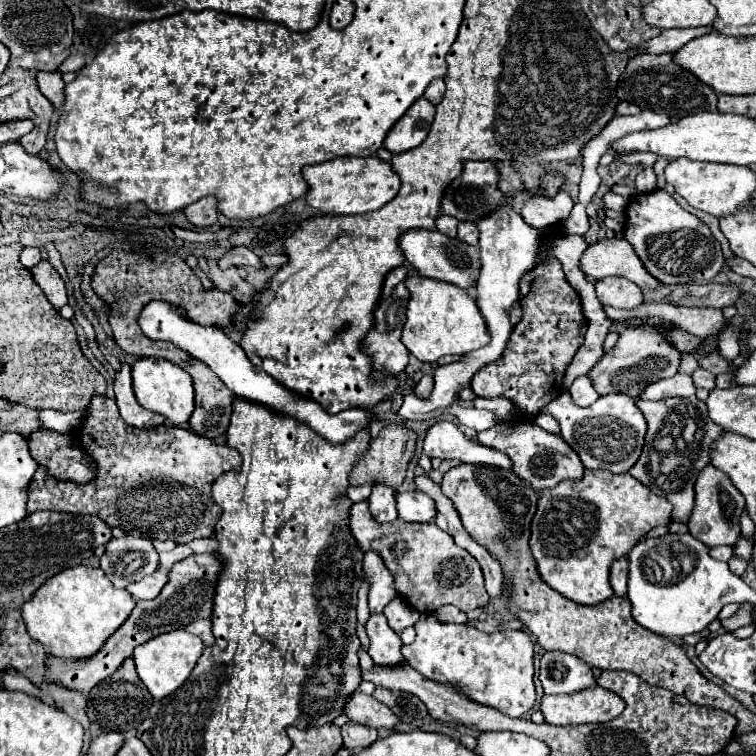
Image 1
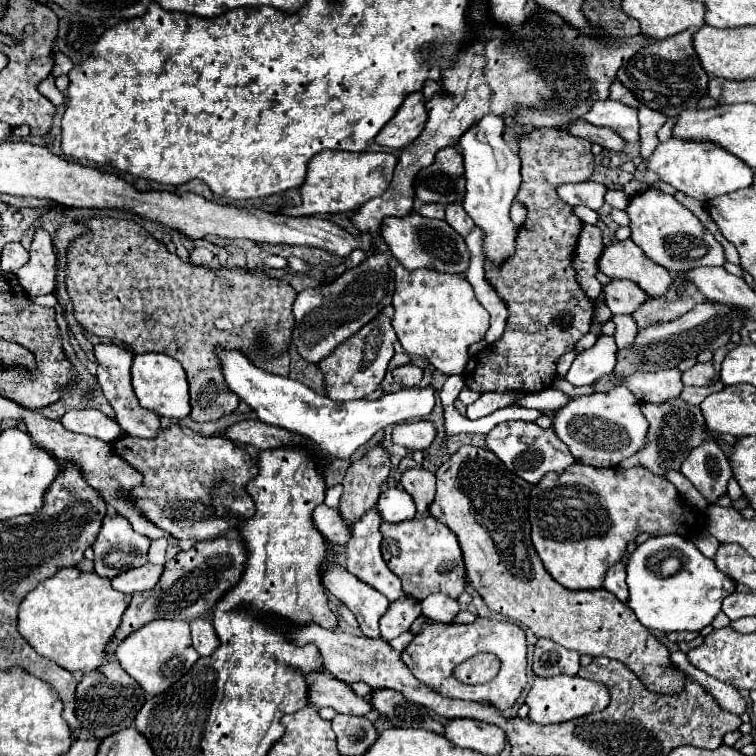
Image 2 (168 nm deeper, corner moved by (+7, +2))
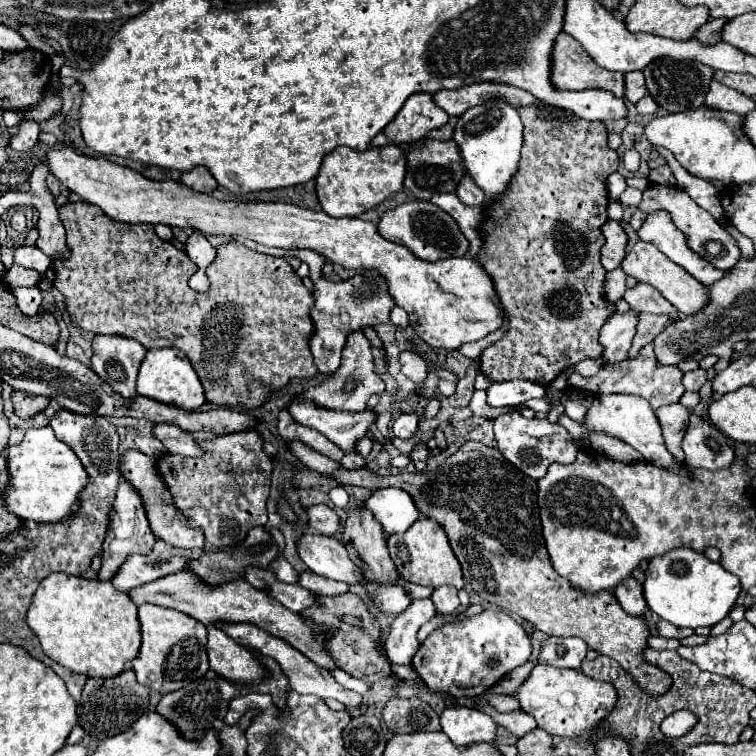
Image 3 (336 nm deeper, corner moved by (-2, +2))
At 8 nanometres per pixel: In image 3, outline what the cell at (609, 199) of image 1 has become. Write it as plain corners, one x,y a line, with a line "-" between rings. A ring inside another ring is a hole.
627,187
627,189
621,193
619,201
621,201
623,205
639,205
639,201
641,201
641,191
639,191
639,189
633,189
633,187

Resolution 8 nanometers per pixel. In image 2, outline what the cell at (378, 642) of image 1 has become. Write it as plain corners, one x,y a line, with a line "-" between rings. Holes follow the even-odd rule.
332,553
326,555
322,567
322,585
336,599
344,601
350,607
366,637
370,639
380,637
378,621
390,607
390,601
382,593
376,593
374,587
366,585
364,581
358,581
344,565
334,561

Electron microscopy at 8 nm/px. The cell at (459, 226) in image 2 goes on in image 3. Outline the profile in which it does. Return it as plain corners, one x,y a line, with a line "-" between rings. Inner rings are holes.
465,175
465,179
459,183
457,197
459,197
459,201
463,201
463,205
477,207
483,201
483,191
475,183
471,183
471,177
469,175

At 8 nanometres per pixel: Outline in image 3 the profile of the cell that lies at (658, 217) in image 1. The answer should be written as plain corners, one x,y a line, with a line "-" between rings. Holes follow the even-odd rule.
651,183
643,191
643,199
639,203
639,209
647,215
651,215
655,211
667,211
671,215
675,227
685,235
687,247
691,251
695,251
701,259
709,261
711,265
727,271
739,261
739,247
735,245
733,237
705,209
701,209
683,189
679,189
675,185
655,185
655,183

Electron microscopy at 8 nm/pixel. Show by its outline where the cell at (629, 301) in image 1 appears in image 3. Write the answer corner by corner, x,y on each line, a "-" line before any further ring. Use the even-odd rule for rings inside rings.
637,283
633,289
627,289
623,299
629,303
631,309
639,309
641,313
671,315
675,317
675,321
679,319
679,311
669,301
665,301
661,293
649,283

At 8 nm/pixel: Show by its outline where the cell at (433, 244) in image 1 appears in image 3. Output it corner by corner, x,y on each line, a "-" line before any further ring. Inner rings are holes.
409,201
387,211
381,217
377,229
387,241
405,245
415,257
429,263
449,257
465,257
469,251
469,241
461,233
457,221
451,215
447,215
443,209
433,205
431,201

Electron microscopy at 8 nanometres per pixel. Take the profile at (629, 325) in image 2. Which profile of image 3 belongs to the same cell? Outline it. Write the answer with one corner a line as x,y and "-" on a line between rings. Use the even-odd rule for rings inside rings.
645,345
639,355
634,359
623,361
623,365
603,365
601,371
595,377
585,377
583,385
579,385
581,389
593,393
593,395
607,395
607,393
633,393
633,395
641,395
649,401
649,405
653,409
659,409
663,405
671,405
677,403
681,399
681,395
685,393
685,387
681,383
683,373
681,369
675,365
665,367
661,363
657,363
655,353
653,353
653,345

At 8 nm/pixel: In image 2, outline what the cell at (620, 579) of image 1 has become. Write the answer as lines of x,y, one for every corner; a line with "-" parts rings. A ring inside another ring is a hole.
616,563
614,567
608,569
604,587
614,593
622,603
628,601
628,585
626,585
626,567
622,563

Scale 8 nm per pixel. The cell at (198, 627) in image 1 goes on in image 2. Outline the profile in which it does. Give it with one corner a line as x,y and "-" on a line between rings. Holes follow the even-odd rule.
194,619
190,623
192,627
192,643
194,643
194,649
202,655
202,657
208,657
210,653
214,653
218,649
218,635
214,633
214,627
210,621
206,619

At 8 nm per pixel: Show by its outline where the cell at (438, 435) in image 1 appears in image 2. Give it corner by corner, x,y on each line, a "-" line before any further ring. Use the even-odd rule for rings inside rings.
416,421
416,423
402,423
394,425
392,429
392,443
402,445
412,451
424,451
436,437
436,429
430,421

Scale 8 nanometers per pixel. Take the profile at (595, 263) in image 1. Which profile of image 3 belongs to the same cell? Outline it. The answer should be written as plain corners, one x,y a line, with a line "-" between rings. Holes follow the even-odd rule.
637,241
635,247
631,247
625,255
625,259
621,261
621,269
625,275
635,277
637,281
649,283
653,285
681,315
693,315
697,311
701,311
707,303
707,291
705,285
701,285
699,281
695,281
685,269
679,269
679,265
675,265
673,261
667,259
667,255
663,255
655,245
651,243
643,243

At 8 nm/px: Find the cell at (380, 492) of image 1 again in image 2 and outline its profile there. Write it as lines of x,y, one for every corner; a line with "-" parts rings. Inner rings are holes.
376,509
366,511
364,517
354,523
354,527
352,527
352,537
350,537
350,541
346,543
346,555
348,555
346,567
348,567
358,579
362,579
364,583
372,585
374,589
378,589
380,593
384,593
386,597
390,597
390,601
396,601
398,597
404,595
404,591
402,591
400,579
388,569
388,565
386,565
384,559
382,559
382,553
380,553
382,535
380,535
380,529
378,529
380,523
382,523
382,519
380,519
380,515
378,515

